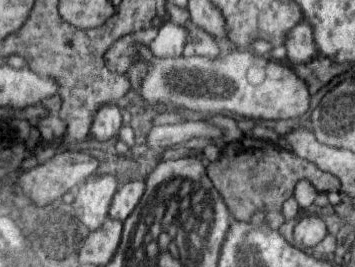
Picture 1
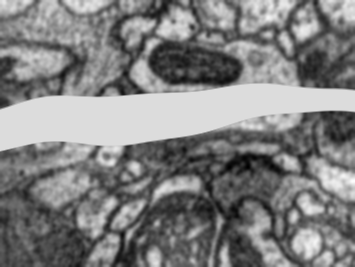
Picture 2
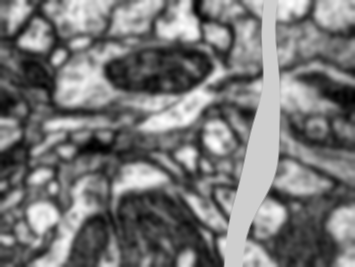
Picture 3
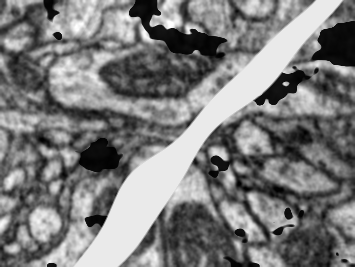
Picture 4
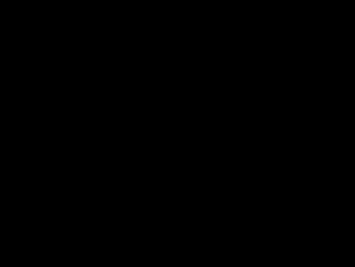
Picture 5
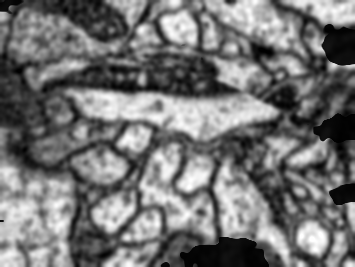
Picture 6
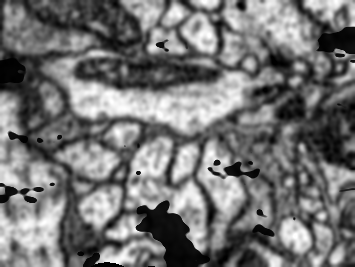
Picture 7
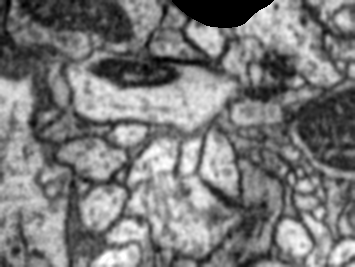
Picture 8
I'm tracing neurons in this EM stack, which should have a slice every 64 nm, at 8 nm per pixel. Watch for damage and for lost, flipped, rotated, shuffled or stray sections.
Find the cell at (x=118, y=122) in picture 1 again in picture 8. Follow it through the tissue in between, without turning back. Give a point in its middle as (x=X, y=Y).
(x=124, y=136)

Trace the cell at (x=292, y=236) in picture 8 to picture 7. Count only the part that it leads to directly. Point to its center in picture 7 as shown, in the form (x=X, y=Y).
(x=295, y=235)

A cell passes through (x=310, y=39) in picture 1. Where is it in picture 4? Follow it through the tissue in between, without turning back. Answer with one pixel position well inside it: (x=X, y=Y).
(x=17, y=40)

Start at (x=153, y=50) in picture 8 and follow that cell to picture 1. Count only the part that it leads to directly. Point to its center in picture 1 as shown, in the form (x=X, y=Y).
(x=124, y=53)

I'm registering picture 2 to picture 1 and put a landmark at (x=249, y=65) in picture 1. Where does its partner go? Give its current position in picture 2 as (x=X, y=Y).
(x=248, y=51)

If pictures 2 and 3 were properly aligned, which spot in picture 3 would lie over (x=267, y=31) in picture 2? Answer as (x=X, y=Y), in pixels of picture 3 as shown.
(x=85, y=37)

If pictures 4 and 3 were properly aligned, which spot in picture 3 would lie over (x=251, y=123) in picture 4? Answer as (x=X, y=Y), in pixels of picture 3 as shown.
(x=216, y=122)

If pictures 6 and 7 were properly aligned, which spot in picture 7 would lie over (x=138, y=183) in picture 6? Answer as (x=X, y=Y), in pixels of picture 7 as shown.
(x=123, y=178)

